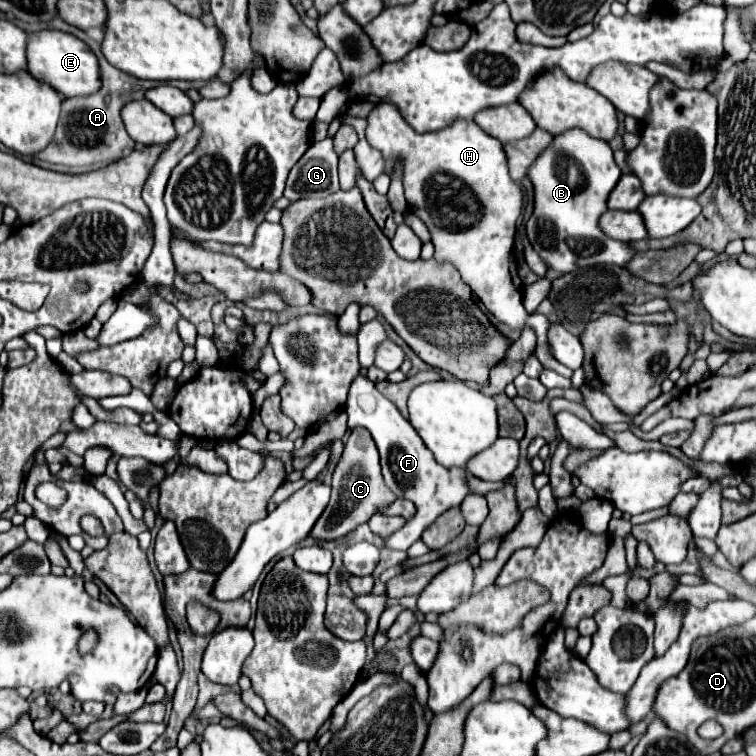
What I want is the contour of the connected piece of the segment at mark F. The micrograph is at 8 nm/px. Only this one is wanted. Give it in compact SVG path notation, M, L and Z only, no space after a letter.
M358 375L350 387L348 393L348 403L346 403L346 413L348 415L347 426L353 429L357 426L366 427L376 441L376 447L380 451L380 463L382 463L382 475L384 481L390 489L396 491L396 495L404 499L412 499L418 513L406 521L402 529L392 533L386 539L386 547L394 551L406 551L414 541L420 539L422 531L444 511L450 507L456 507L464 501L464 497L470 493L466 485L466 469L456 469L456 467L442 467L436 463L432 451L424 445L420 435L414 431L414 427L400 415L396 405L388 401L372 381L366 377Z

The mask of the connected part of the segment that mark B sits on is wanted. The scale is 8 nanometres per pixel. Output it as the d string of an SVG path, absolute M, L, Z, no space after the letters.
M578 127L572 131L564 131L564 135L554 135L552 143L540 153L540 159L532 163L532 169L528 169L528 177L534 185L534 211L526 223L526 235L534 247L534 251L548 263L548 267L570 273L578 267L584 267L588 261L592 265L596 263L614 263L614 265L626 265L632 255L636 253L628 243L614 241L608 235L602 233L598 227L600 215L606 211L606 201L614 185L618 183L622 171L616 167L612 149L606 141L592 139L590 135L584 135Z

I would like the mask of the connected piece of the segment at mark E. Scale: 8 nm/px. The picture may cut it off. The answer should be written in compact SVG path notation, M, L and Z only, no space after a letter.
M46 29L28 35L28 71L38 81L52 85L64 97L90 95L100 87L100 69L96 55L92 55L90 47L84 41L58 29Z

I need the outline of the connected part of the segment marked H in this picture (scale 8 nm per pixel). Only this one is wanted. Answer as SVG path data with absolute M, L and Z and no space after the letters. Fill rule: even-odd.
M380 103L376 105L370 115L366 117L368 127L366 127L366 141L378 149L384 155L384 173L392 175L396 161L402 161L402 185L404 185L404 197L408 201L410 211L420 217L426 227L432 233L432 243L436 247L436 261L438 263L452 263L466 285L474 291L474 295L484 303L488 313L510 327L532 327L538 335L536 341L536 357L546 369L556 371L558 375L572 377L572 369L560 365L552 353L548 351L548 323L550 319L540 313L526 313L522 305L522 283L516 273L516 267L512 265L512 249L514 249L514 233L516 233L516 221L522 211L522 191L520 187L510 179L508 175L508 165L506 165L506 155L502 149L502 143L496 141L494 137L486 135L474 121L466 119L456 119L456 123L450 123L448 127L442 129L442 137L438 133L416 133L400 115L400 111L394 105ZM470 227L476 227L476 233L466 233Z

